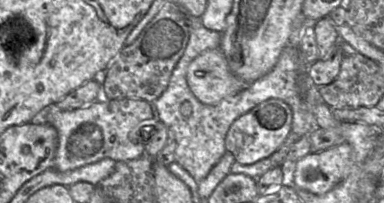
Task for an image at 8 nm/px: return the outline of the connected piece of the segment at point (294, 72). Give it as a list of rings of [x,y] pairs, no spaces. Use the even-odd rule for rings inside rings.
[[[189,16],[189,41],[185,51],[172,71],[169,84],[161,96],[153,103],[156,118],[161,121],[168,130],[172,131],[177,143],[175,150],[175,162],[186,170],[198,184],[203,180],[211,169],[220,161],[226,153],[225,138],[232,123],[240,116],[249,112],[260,103],[269,99],[280,99],[289,105],[292,111],[291,131],[282,145],[269,157],[251,165],[242,165],[234,162],[230,174],[245,174],[255,180],[274,167],[284,165],[286,155],[290,147],[302,136],[310,134],[317,129],[316,118],[313,110],[309,107],[299,93],[297,76],[301,69],[301,55],[299,49],[287,45],[281,52],[274,68],[265,76],[250,84],[238,94],[225,98],[215,105],[206,105],[197,100],[192,94],[186,80],[186,74],[190,63],[204,51],[219,48],[222,33],[207,29],[201,18]],[[183,103],[189,103],[192,113],[184,117],[180,113]]]

